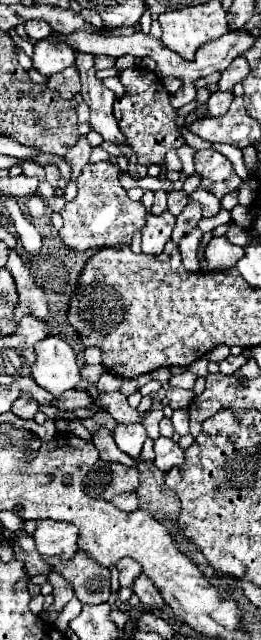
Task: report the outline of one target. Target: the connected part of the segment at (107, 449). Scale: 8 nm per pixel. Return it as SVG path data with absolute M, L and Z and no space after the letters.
M98 428L98 432L94 434L94 444L96 444L102 460L106 460L106 462L118 462L118 464L124 464L124 466L136 466L134 458L126 456L122 450L116 448L114 438L110 436L110 432L106 428Z

